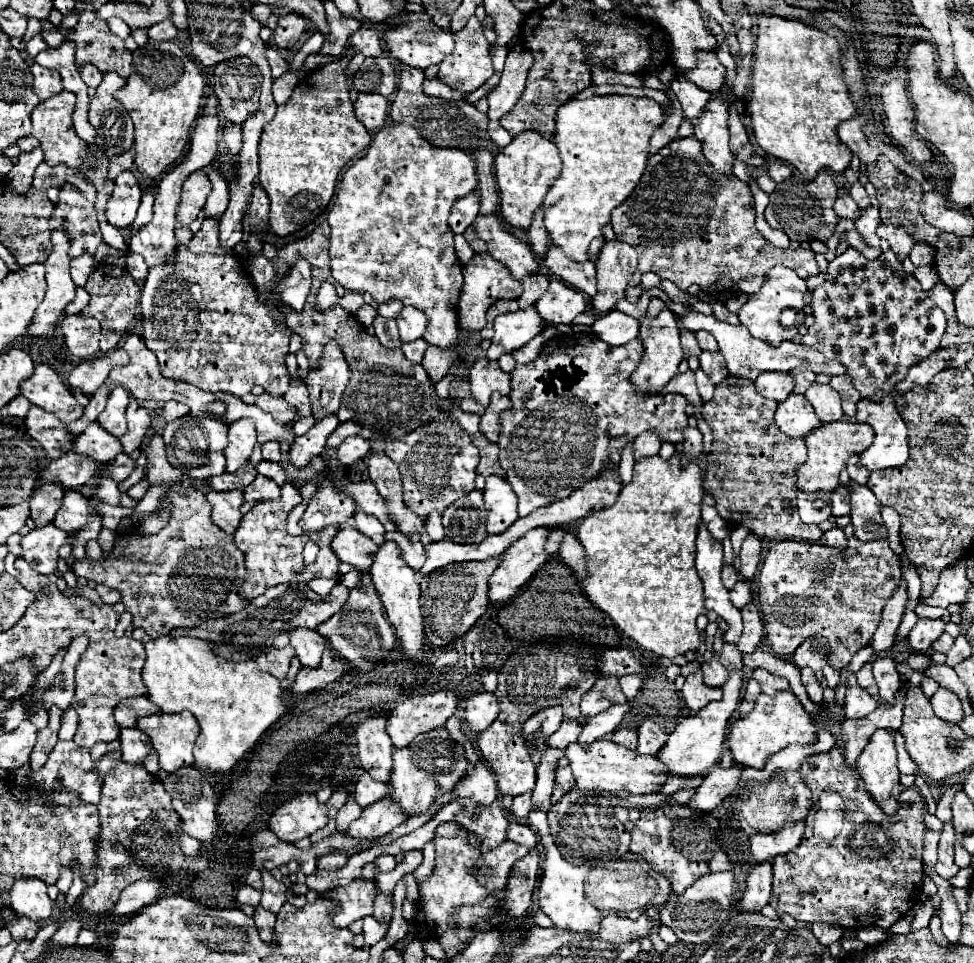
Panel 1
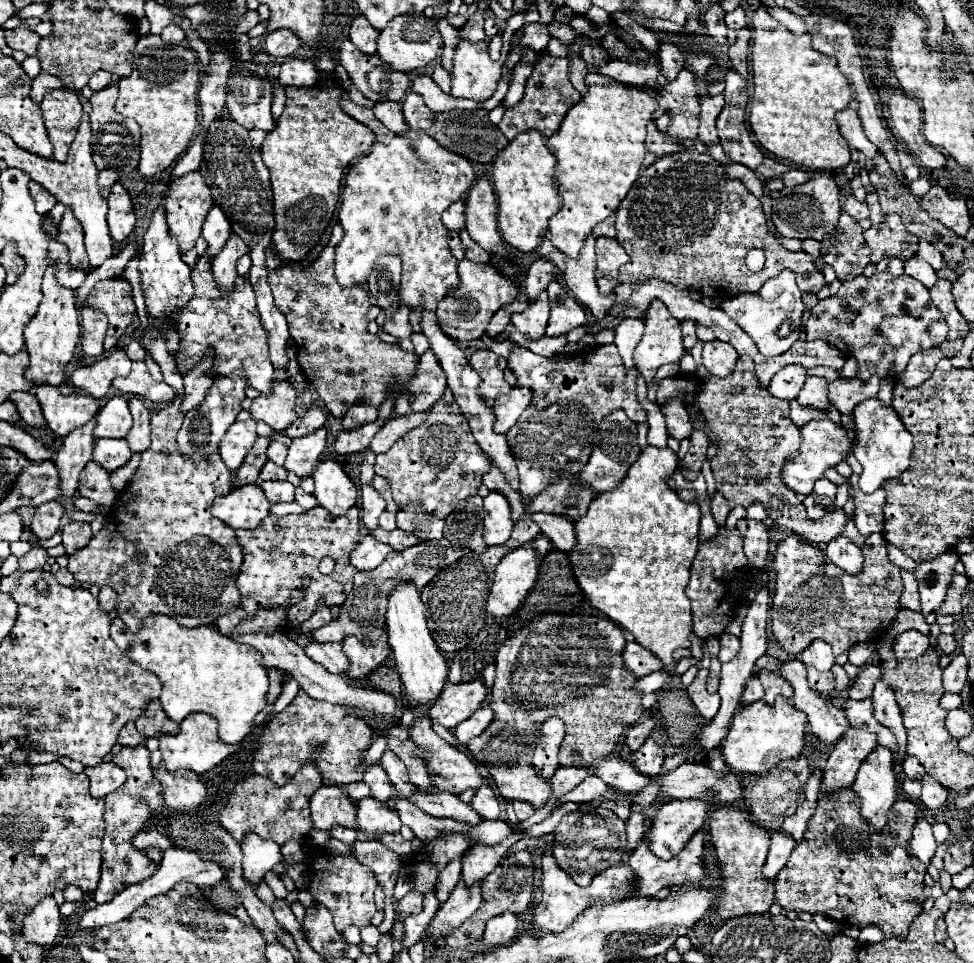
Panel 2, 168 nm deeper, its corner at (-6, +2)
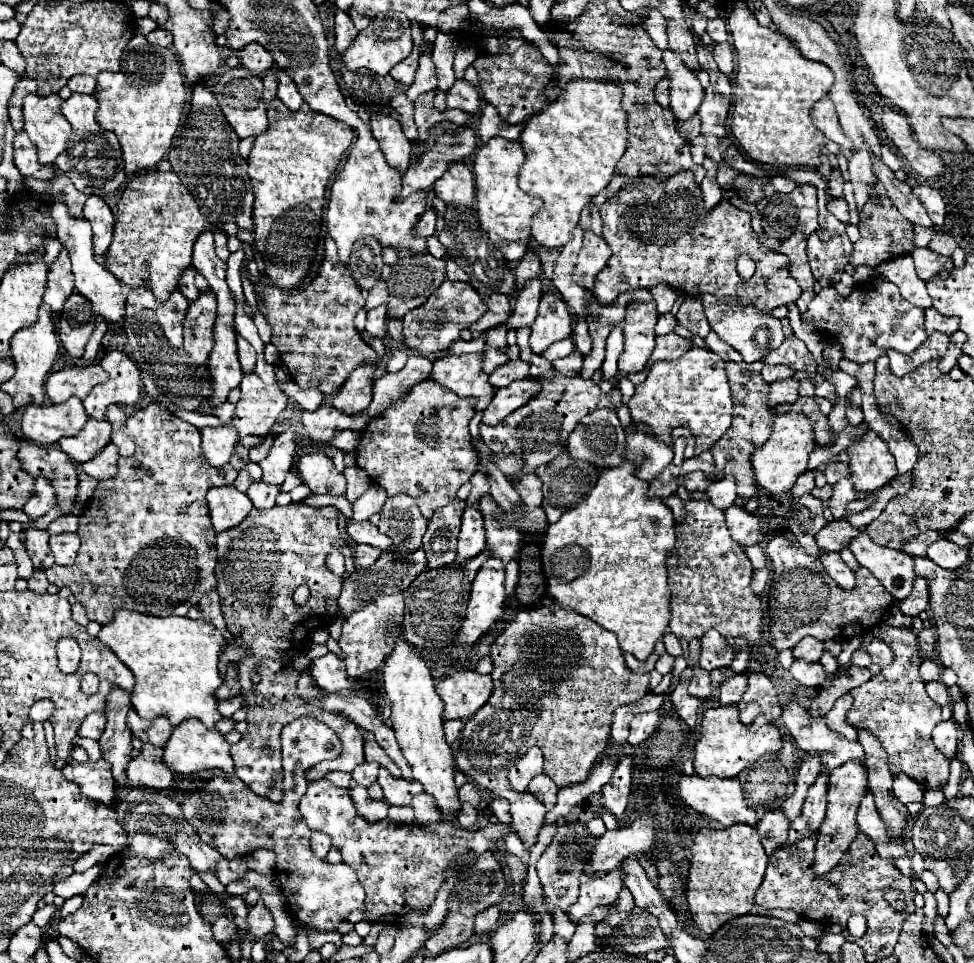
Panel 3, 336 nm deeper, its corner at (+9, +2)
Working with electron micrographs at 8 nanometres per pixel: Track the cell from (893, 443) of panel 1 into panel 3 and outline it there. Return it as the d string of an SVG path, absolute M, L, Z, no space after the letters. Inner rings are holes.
M865 431L847 447L849 467L851 467L851 483L857 491L869 493L873 489L883 487L895 475L895 459L885 443L875 431Z

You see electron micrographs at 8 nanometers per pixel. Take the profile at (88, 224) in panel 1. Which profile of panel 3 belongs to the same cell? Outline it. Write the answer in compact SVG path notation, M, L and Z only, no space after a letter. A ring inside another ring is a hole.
M65 249L57 255L57 259L51 263L47 273L47 289L43 295L43 301L53 309L59 311L65 303L65 299L73 293L73 273L69 271L69 255Z

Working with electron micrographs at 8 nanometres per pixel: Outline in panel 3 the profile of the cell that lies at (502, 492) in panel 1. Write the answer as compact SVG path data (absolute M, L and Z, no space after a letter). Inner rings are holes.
M465 507L463 513L463 525L459 533L459 545L457 545L457 563L465 563L467 559L475 557L485 549L485 527L483 527L483 515L475 507Z

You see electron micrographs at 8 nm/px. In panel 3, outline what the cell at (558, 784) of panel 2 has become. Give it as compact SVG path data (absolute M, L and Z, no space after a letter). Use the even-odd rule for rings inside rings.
M541 773L541 775L537 775L537 777L531 779L529 791L535 793L535 795L543 801L543 805L545 805L547 809L551 809L553 803L555 803L555 795L557 795L559 787L555 785L555 781L553 781L549 775Z

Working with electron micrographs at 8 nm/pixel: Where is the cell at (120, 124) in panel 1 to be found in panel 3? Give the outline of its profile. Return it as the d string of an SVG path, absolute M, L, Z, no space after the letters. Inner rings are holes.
M73 93L65 103L63 103L63 115L73 127L71 139L65 147L65 151L57 157L55 167L63 171L71 183L77 189L85 187L95 187L101 189L103 193L115 193L125 187L127 175L123 171L123 155L117 137L111 131L105 131L97 125L95 113L99 109L99 101L95 95L85 95L85 93Z

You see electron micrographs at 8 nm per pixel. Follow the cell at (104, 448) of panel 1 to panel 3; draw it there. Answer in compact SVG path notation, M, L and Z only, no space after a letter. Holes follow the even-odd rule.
M113 443L105 445L93 459L81 463L81 469L95 477L95 479L111 479L115 473L117 473L117 459L119 459L119 453L117 453L117 447Z

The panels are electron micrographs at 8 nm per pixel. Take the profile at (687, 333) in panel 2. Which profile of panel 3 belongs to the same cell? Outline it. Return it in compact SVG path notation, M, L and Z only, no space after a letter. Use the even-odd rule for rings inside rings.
M665 313L665 315L659 315L659 321L657 321L657 335L667 335L667 333L673 333L677 327L677 319L673 313Z

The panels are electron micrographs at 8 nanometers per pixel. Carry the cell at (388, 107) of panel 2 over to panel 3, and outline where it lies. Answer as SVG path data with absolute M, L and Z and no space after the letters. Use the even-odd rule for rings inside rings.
M373 113L369 125L389 163L393 163L393 167L405 173L411 157L411 141L403 135L399 121L383 113Z

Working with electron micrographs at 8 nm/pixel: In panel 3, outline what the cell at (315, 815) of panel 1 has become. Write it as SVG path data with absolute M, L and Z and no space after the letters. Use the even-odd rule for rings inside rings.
M317 779L311 781L307 787L307 793L303 795L301 803L299 803L299 811L303 815L303 819L307 821L307 825L313 831L323 831L329 837L333 837L333 845L343 853L343 861L349 863L359 877L359 883L363 885L365 893L367 893L367 901L365 907L369 911L369 915L365 917L367 921L377 921L381 915L407 915L413 909L421 909L427 911L433 901L435 901L435 893L443 883L445 877L445 869L449 865L453 865L455 857L459 853L465 851L475 851L475 855L481 855L485 851L491 849L491 843L495 843L497 839L503 839L509 831L511 825L501 825L498 823L489 823L485 829L481 831L467 831L461 829L449 821L443 823L435 823L435 825L395 825L389 819L383 819L381 823L367 823L353 807L353 801L349 801L349 789L341 789L335 787L331 781L327 779Z

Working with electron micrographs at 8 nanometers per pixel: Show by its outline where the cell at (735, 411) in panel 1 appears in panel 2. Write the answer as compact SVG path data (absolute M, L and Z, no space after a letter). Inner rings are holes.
M744 355L738 359L736 369L728 377L710 377L704 381L698 393L698 407L710 425L710 429L720 437L718 453L710 459L712 473L716 479L716 489L728 499L730 507L762 503L770 519L808 543L830 543L836 535L842 535L850 517L844 509L834 509L819 521L812 521L802 505L802 495L796 495L782 481L782 465L786 457L794 457L800 447L800 429L792 423L788 415L788 401L776 399L768 389L760 387L754 371L752 357Z

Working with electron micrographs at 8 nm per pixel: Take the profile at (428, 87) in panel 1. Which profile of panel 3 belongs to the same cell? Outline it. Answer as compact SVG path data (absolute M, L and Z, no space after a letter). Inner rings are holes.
M399 89L393 95L393 99L391 99L389 105L399 111L399 115L401 115L399 121L401 121L401 127L403 127L405 137L411 139L411 141L417 139L417 127L415 127L415 121L413 121L413 117L415 117L415 103L405 95L403 89Z

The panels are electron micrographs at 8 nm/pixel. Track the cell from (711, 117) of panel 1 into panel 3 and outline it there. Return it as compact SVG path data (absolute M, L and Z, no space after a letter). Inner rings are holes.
M665 49L663 51L663 61L667 67L667 77L671 77L669 85L669 95L671 95L671 111L675 113L677 119L691 119L699 105L703 103L705 91L701 83L697 81L695 73L687 69L673 51Z

